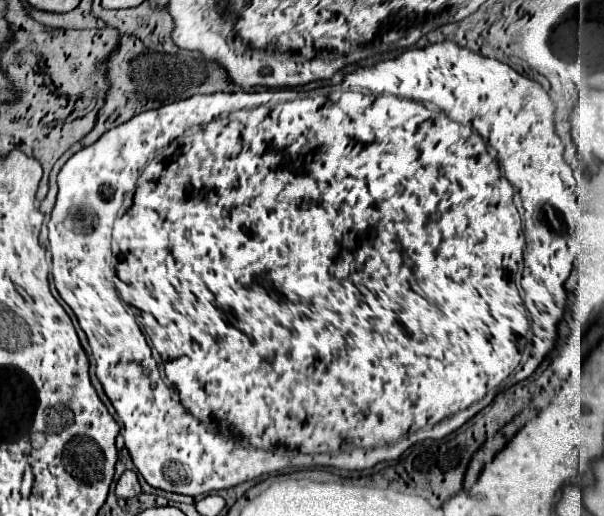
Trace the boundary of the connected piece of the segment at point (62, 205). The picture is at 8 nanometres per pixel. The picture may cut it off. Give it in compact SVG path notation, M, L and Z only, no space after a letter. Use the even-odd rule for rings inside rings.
M443 41L425 49L409 49L373 67L357 69L339 85L321 87L317 93L269 89L257 93L193 95L139 113L135 119L107 131L93 145L77 151L59 171L55 215L51 213L49 219L53 279L59 295L75 311L89 339L97 363L97 379L125 425L125 447L143 479L155 489L197 497L209 491L235 487L285 467L325 465L361 471L379 461L397 459L407 447L427 437L445 437L445 433L455 431L489 405L497 393L527 379L555 345L557 323L567 303L563 285L573 269L577 253L573 235L565 229L571 213L577 211L577 185L563 157L564 144L553 129L553 111L549 95L537 81L519 75L507 63L487 59L453 41ZM489 147L495 151L493 163ZM523 207L525 225L522 213L517 213ZM112 256L115 257L117 291L119 295L125 291L125 305L151 337L161 355L165 375L177 393L163 383L159 363L153 358L148 343L119 345L119 337L111 337L111 311L121 309L118 294L113 295L109 289Z

